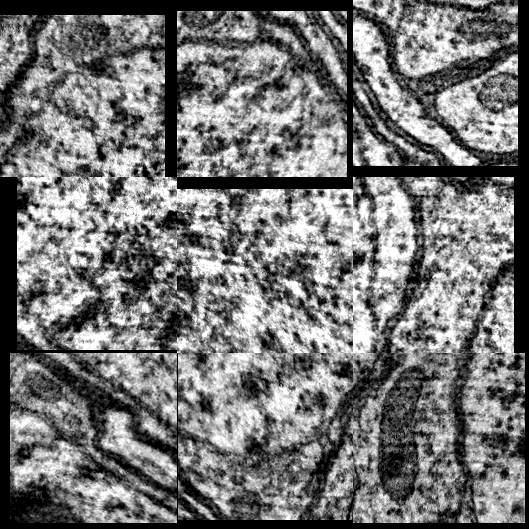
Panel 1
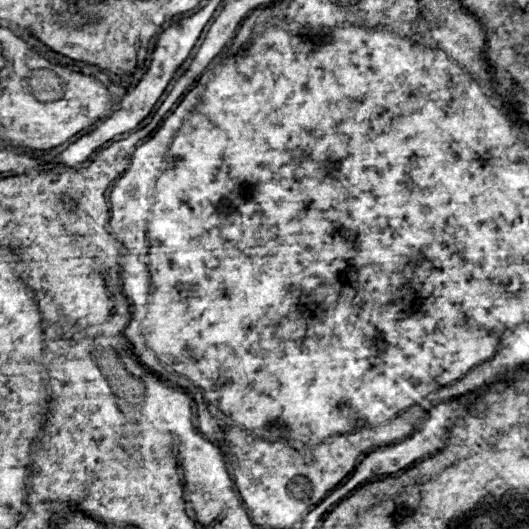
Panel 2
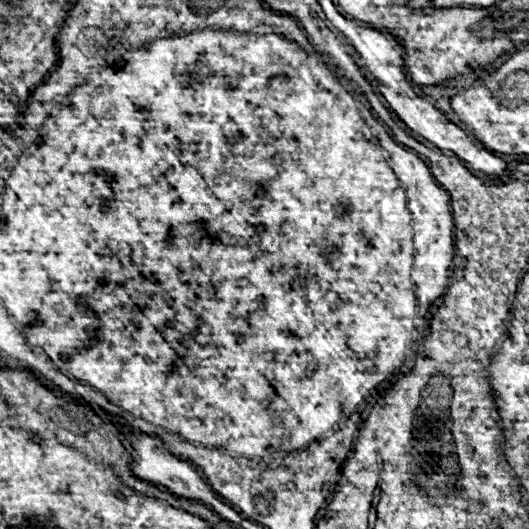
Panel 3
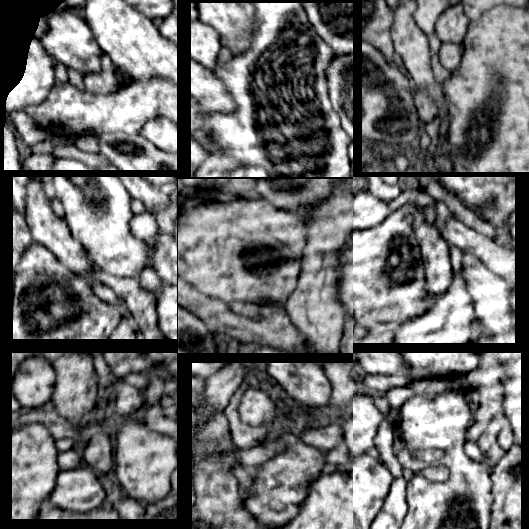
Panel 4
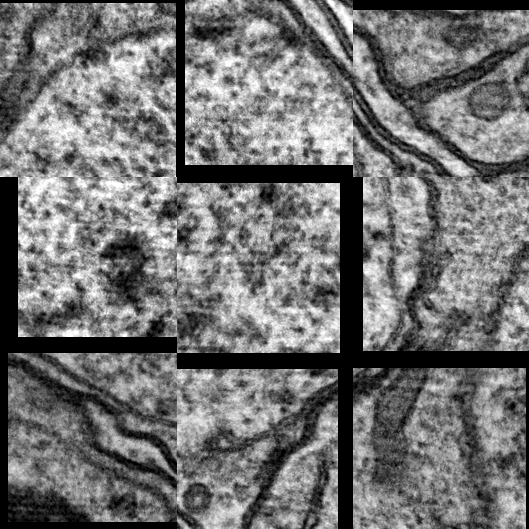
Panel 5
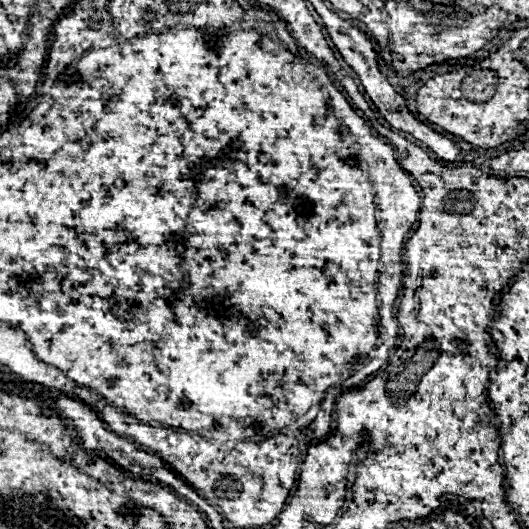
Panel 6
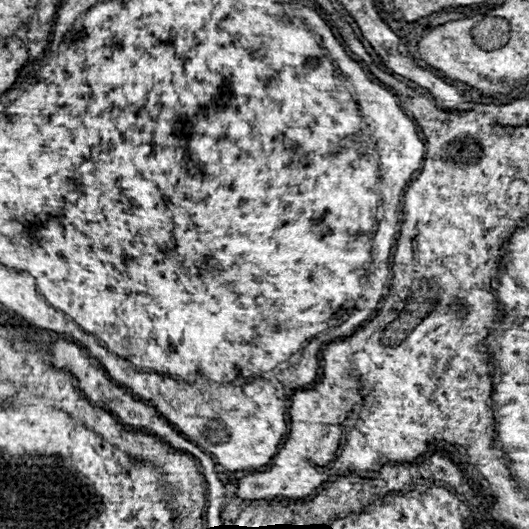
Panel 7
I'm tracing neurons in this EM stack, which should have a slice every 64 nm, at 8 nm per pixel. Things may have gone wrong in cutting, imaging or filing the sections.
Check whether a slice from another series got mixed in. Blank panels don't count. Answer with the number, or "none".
4

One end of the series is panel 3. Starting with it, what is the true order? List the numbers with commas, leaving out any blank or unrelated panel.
3, 1, 5, 2, 6, 7

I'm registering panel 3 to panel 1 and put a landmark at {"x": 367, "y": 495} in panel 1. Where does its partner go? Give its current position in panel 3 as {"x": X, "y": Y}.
{"x": 398, "y": 490}

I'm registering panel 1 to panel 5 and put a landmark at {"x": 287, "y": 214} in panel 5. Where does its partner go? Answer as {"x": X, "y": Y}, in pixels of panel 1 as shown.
{"x": 304, "y": 240}

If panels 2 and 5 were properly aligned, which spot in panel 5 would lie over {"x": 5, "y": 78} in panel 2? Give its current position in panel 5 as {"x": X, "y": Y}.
{"x": 525, "y": 94}

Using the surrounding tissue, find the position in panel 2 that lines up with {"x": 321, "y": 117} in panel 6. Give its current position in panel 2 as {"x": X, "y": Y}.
{"x": 207, "y": 117}

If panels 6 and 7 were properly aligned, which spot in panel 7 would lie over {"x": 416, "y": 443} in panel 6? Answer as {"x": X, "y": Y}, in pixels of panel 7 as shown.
{"x": 405, "y": 390}

